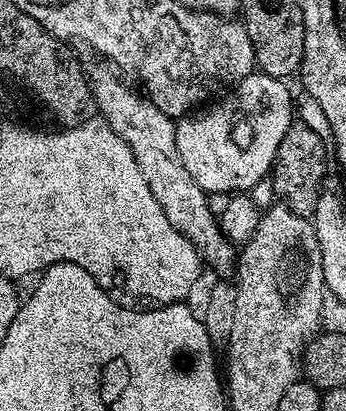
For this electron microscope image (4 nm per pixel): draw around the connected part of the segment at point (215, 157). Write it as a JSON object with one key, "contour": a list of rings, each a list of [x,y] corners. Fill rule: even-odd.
{"contour":[[[252,73],[211,105],[216,107],[208,106],[204,115],[195,113],[176,122],[181,165],[185,165],[189,177],[193,177],[203,191],[212,196],[227,195],[230,191],[247,193],[250,187],[272,174],[278,146],[293,124],[293,99],[291,103],[287,85],[284,80]]]}

